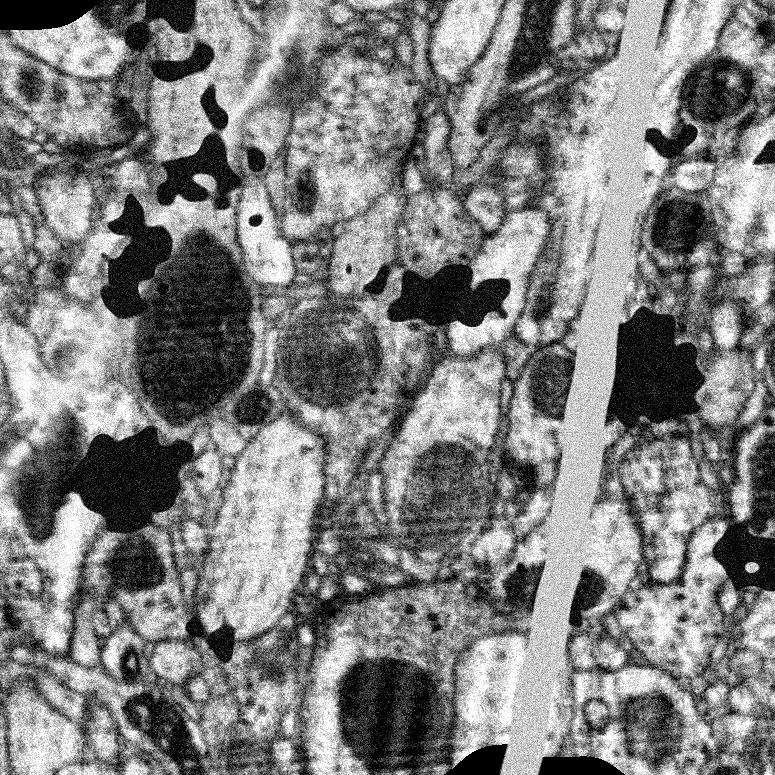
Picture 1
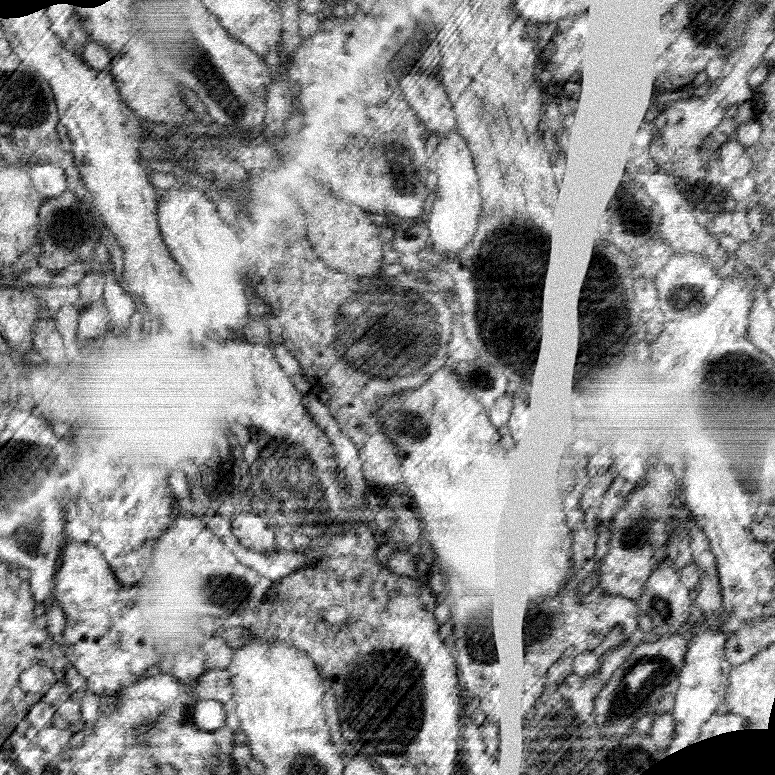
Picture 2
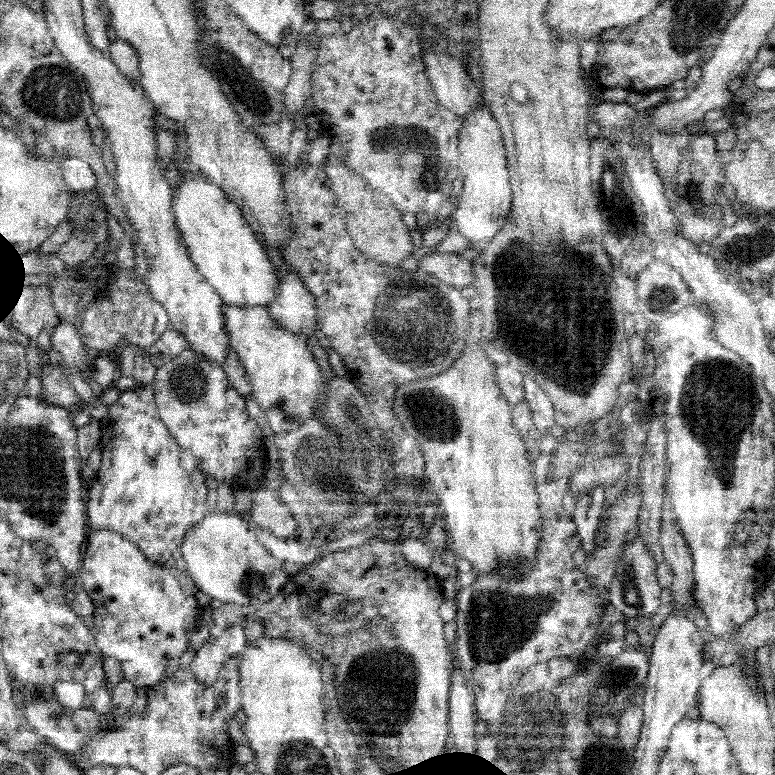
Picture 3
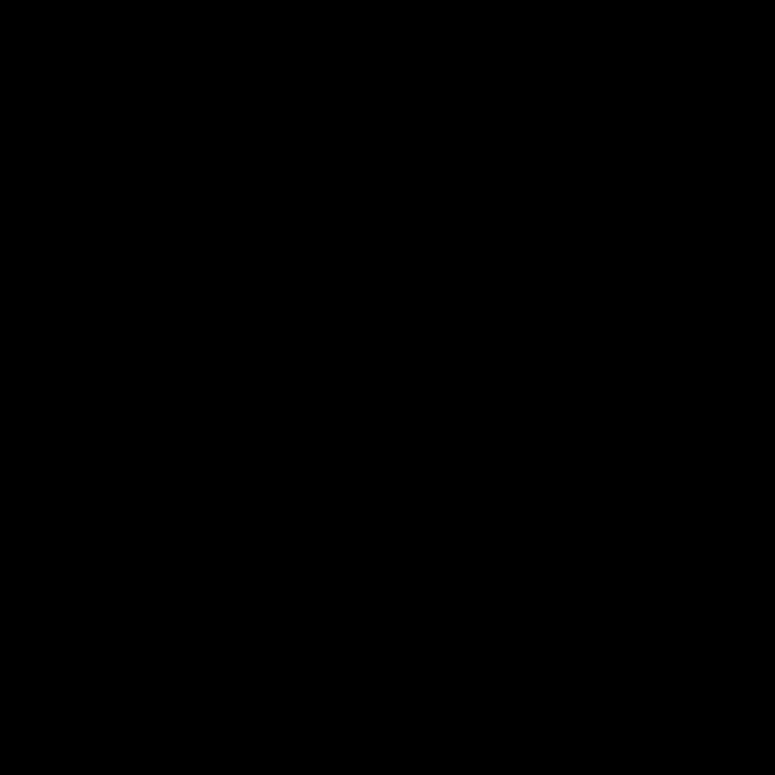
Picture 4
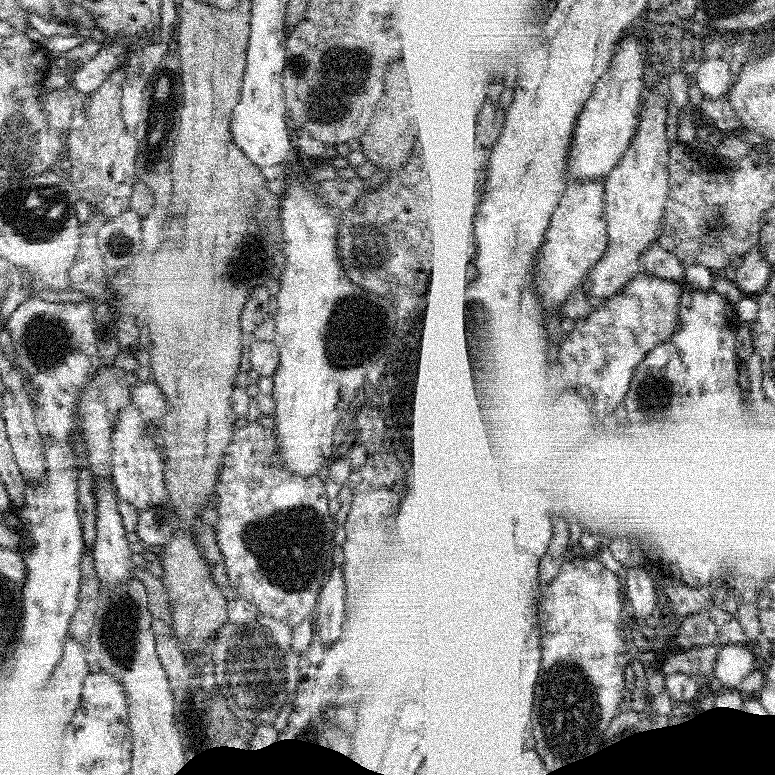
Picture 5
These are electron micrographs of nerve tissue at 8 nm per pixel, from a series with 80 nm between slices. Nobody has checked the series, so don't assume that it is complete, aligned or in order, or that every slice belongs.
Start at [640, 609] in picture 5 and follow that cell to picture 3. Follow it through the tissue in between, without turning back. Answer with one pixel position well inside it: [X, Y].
[207, 661]

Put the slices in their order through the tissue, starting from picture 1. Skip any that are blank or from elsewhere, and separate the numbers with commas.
1, 2, 3, 5

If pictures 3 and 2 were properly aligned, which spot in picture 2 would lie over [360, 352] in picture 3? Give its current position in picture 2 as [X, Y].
[324, 357]

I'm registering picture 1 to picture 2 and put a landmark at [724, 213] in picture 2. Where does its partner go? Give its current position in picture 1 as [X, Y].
[33, 279]

